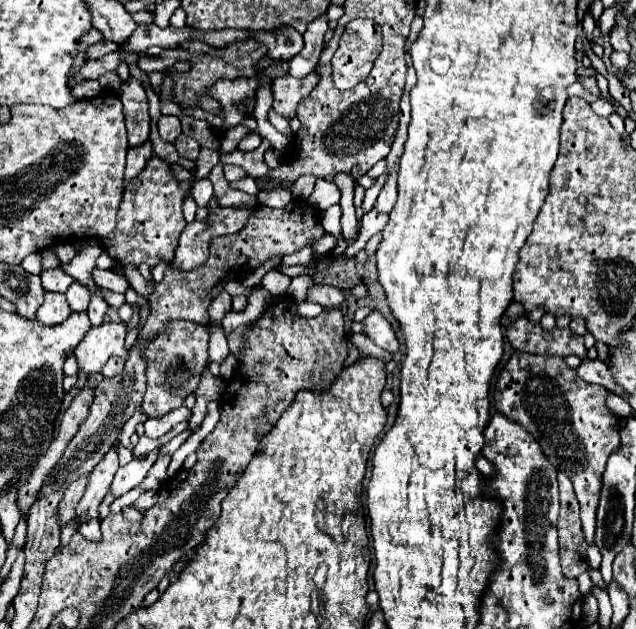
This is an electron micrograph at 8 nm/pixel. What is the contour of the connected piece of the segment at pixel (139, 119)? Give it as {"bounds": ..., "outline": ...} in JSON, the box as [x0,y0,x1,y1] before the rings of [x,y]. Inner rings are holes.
{"bounds":[120,79,150,147],"outline":[[[128,79],[120,89],[120,101],[126,113],[128,145],[134,147],[144,143],[150,133],[150,115],[148,115],[148,99],[140,81]]]}

